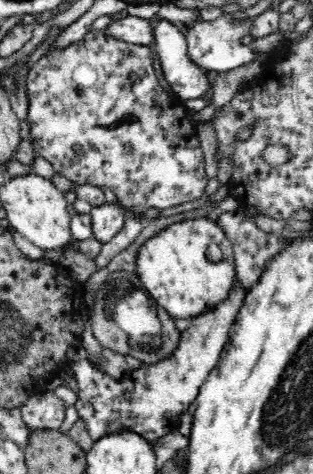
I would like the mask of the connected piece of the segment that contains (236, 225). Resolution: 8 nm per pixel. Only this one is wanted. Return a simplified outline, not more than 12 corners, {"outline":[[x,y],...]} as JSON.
{"outline":[[242,208],[218,216],[248,290],[289,240],[266,236]]}

